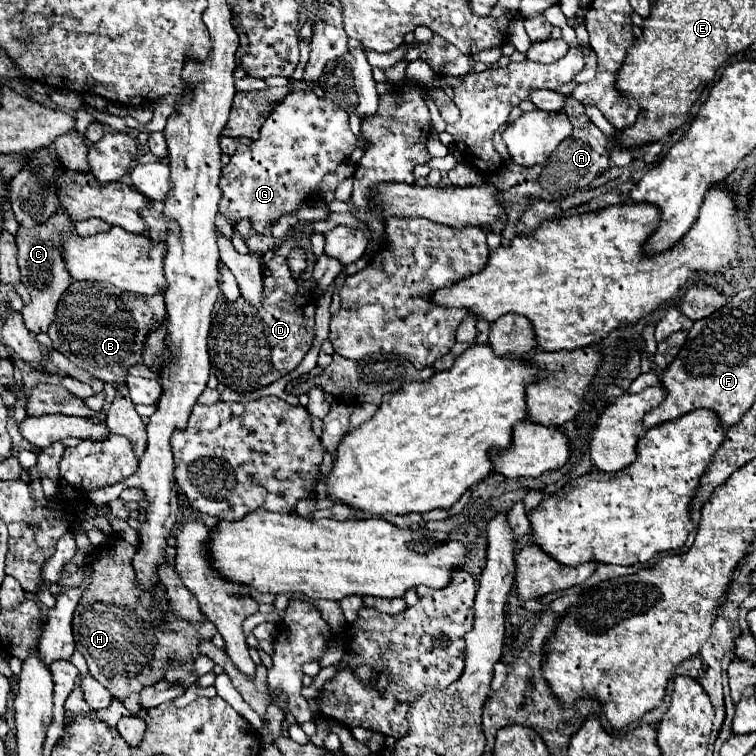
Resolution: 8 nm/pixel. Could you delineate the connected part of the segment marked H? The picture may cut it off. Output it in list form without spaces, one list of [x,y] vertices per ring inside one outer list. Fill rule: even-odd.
[[[118,541],[116,545],[102,545],[94,549],[92,555],[92,579],[90,579],[90,589],[84,591],[76,613],[74,613],[74,639],[76,639],[76,649],[84,655],[88,663],[90,675],[100,681],[128,711],[138,713],[140,711],[140,691],[148,685],[154,685],[162,679],[164,669],[168,665],[168,657],[198,657],[198,643],[210,639],[216,633],[216,627],[210,621],[192,625],[180,617],[176,617],[168,605],[166,591],[162,585],[154,587],[156,595],[150,595],[142,589],[138,589],[136,579],[134,579],[134,569],[130,565],[130,559],[134,557],[136,549],[134,545],[126,541]]]

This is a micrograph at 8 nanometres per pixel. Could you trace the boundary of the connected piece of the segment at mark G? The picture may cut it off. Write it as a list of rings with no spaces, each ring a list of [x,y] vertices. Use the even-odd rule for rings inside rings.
[[[292,91],[264,121],[260,139],[244,149],[240,145],[230,157],[230,163],[222,167],[220,213],[232,225],[248,217],[254,231],[266,229],[268,223],[280,219],[280,215],[298,211],[322,177],[344,163],[356,147],[358,137],[350,131],[344,109],[328,97]]]

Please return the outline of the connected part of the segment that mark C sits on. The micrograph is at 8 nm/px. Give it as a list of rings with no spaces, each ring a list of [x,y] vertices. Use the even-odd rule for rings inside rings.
[[[62,211],[54,213],[44,225],[36,225],[30,229],[20,227],[16,235],[18,245],[18,267],[22,273],[22,283],[30,293],[30,303],[22,307],[24,323],[30,333],[44,333],[48,331],[50,323],[56,315],[56,305],[60,301],[60,295],[70,287],[72,277],[68,277],[68,271],[64,269],[64,261],[60,257],[60,235],[72,229],[72,221],[68,223],[68,217],[64,217]]]

